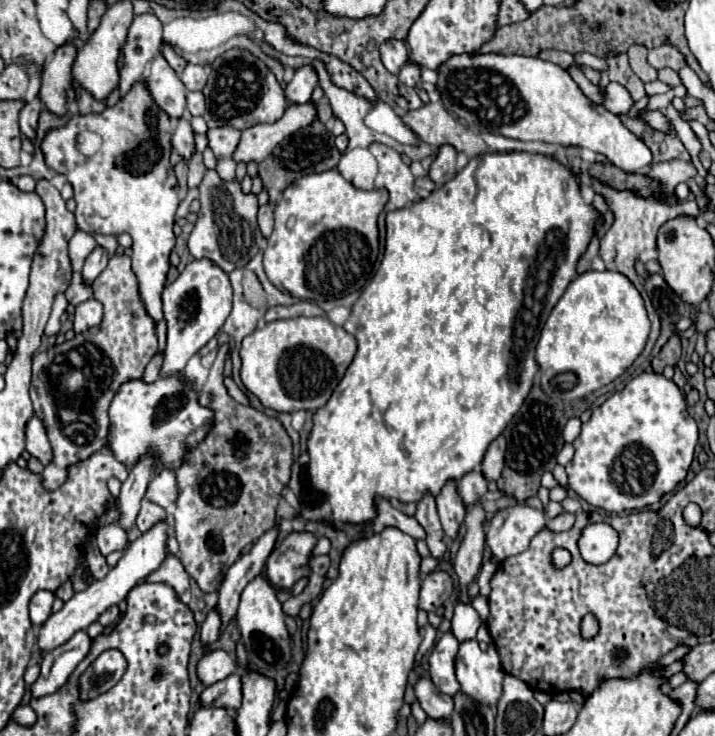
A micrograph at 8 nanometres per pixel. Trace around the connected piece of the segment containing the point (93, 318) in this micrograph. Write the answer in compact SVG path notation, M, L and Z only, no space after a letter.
M89 298L87 302L77 306L75 318L73 318L73 330L75 332L85 332L85 330L101 324L101 318L103 318L101 302L97 302L95 298Z

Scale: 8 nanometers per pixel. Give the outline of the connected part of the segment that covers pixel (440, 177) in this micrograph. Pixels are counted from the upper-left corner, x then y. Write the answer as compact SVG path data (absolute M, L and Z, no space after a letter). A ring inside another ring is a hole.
M443 144L435 158L433 158L433 164L429 168L429 178L437 184L437 186L443 186L447 180L451 180L455 176L455 158L457 158L457 150L449 144Z

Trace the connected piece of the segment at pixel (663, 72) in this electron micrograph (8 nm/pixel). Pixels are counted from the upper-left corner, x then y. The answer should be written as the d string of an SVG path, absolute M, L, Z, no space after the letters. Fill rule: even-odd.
M661 68L659 70L659 80L665 82L665 84L669 84L669 86L679 86L681 84L679 74L675 70L671 70L671 68Z

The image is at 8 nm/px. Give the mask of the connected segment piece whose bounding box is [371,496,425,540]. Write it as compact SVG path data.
M375 496L375 508L377 516L371 520L373 532L381 532L387 526L395 526L413 536L415 540L425 540L425 528L415 520L415 516L403 514L395 504L385 500L383 496Z

